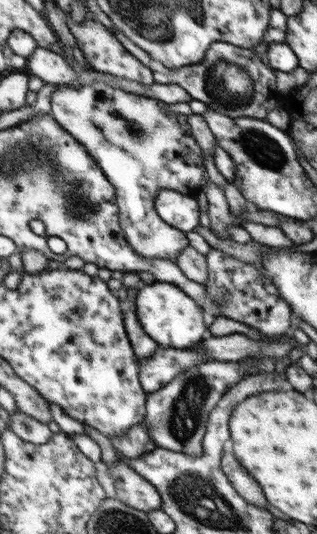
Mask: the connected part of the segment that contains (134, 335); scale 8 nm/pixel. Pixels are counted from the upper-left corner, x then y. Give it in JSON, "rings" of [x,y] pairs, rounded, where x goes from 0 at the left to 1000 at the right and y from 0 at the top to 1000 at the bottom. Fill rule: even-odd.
{"rings":[[[394,539],[404,549],[401,567],[391,573],[391,607],[397,609],[401,629],[429,669],[435,672],[464,672],[464,669],[476,669],[505,648],[489,644],[489,639],[479,639],[476,631],[467,631],[451,622],[432,599],[423,569],[435,541]]]}

